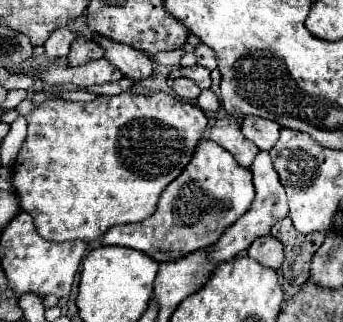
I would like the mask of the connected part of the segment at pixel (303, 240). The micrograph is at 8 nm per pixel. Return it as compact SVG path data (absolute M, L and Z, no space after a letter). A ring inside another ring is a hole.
M285 217L277 225L273 225L271 235L279 239L285 247L285 261L281 267L281 287L287 297L293 297L297 289L309 279L309 267L315 251L323 245L327 233L315 231L315 233L297 233L291 219Z

